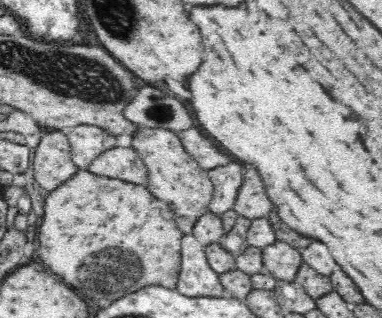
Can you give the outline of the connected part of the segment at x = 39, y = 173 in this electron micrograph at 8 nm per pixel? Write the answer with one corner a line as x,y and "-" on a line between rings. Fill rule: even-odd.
66,131
43,133
32,158
35,180
44,190
54,190
78,169
71,159

